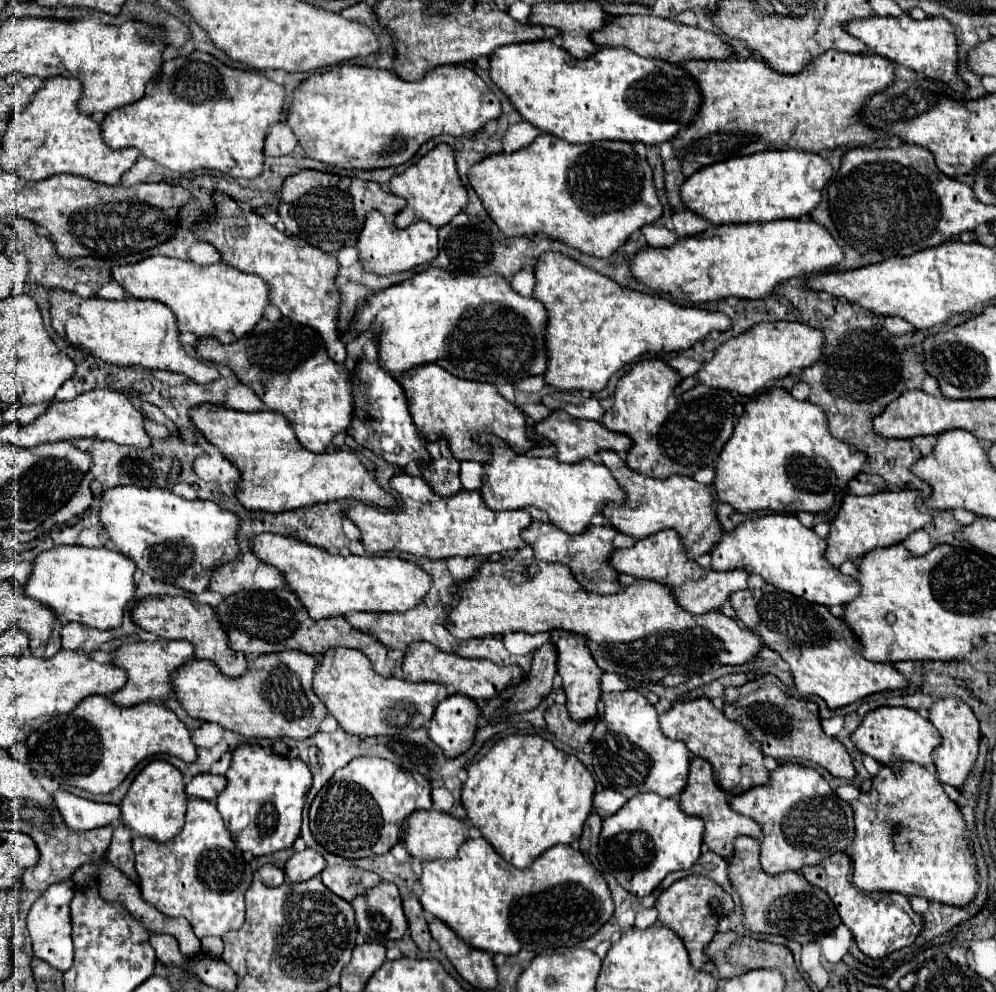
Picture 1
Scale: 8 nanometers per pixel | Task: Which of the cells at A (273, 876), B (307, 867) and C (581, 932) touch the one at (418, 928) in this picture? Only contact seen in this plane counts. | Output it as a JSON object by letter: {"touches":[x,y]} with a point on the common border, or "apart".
{"A":"apart","B":"apart","C":{"touches":[423,908]}}

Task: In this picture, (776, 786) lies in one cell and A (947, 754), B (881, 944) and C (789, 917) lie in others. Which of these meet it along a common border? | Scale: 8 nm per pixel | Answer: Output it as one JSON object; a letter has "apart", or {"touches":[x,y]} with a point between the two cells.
{"A":"apart","B":{"touches":[823,858]},"C":{"touches":[768,872]}}

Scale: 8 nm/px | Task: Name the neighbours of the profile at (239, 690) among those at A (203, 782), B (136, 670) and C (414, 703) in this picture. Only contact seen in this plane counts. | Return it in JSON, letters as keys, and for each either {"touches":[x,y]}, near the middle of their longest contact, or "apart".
{"A":"apart","B":{"touches":[175,670]},"C":{"touches":[314,691]}}

